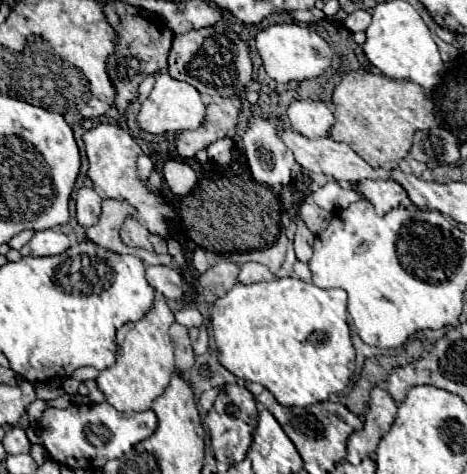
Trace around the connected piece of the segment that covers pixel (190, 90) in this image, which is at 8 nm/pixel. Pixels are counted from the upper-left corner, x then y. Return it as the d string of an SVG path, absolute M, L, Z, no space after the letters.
M156 73L156 83L150 97L142 103L138 113L138 123L148 133L180 133L186 129L198 129L204 121L206 107L200 99L200 93L194 85L186 81L178 81L168 73Z

